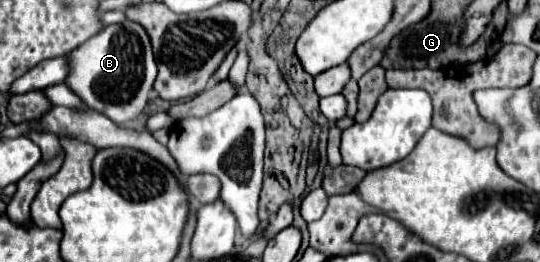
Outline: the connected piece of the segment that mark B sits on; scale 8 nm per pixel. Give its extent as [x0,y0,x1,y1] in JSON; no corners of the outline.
[67,20,157,124]

